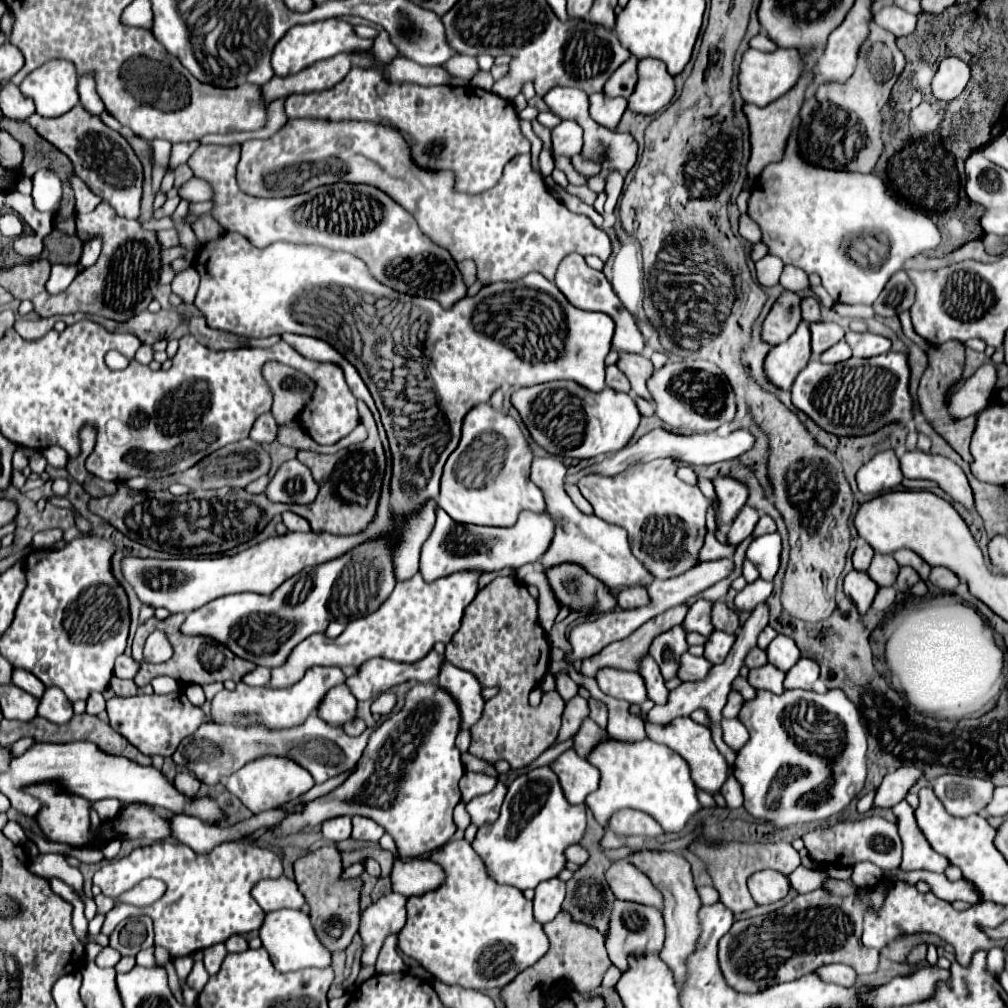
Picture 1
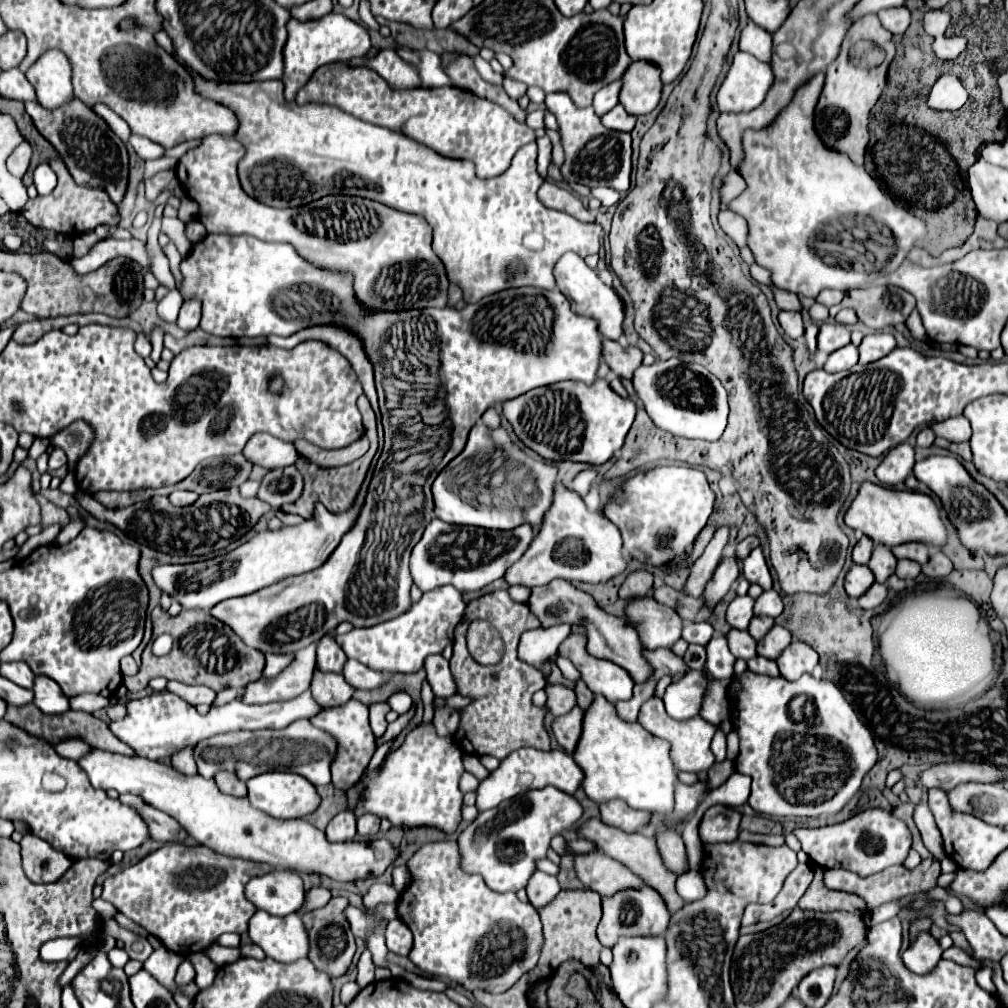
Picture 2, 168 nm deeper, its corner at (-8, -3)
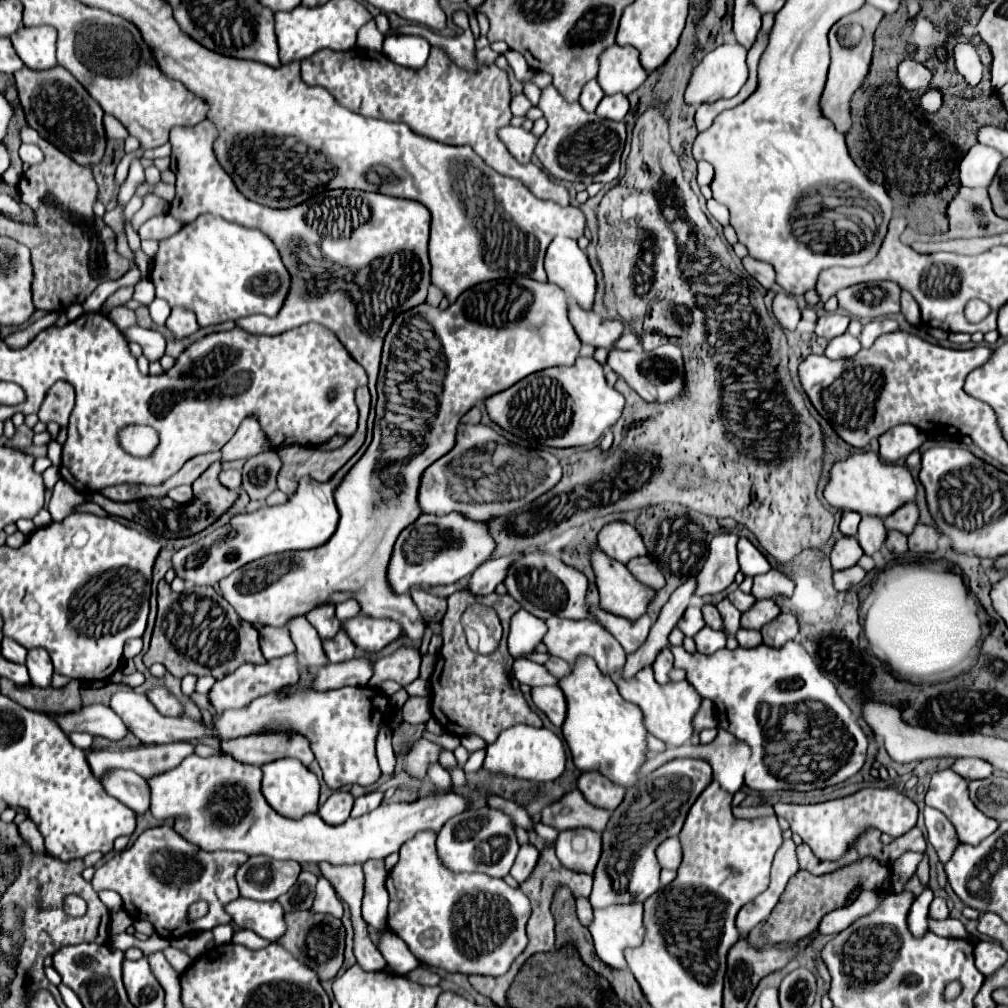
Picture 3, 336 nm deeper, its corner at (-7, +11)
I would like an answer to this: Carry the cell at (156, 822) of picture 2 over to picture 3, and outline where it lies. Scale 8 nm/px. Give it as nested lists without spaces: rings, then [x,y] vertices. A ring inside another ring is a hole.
[[[109,770],[101,776],[101,784],[109,796],[117,798],[133,812],[141,814],[149,810],[149,786],[139,774],[131,770]]]

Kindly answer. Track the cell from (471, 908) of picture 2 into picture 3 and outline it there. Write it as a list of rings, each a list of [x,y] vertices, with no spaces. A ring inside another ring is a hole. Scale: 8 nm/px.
[[[419,832],[413,840],[407,840],[401,846],[399,862],[391,868],[385,882],[389,892],[387,926],[409,946],[411,954],[417,956],[421,964],[467,976],[469,974],[501,976],[509,970],[511,962],[527,946],[525,924],[531,914],[529,900],[519,888],[511,888],[499,878],[491,878],[479,872],[455,874],[443,868],[443,864],[437,858],[435,838],[437,838],[435,832]]]

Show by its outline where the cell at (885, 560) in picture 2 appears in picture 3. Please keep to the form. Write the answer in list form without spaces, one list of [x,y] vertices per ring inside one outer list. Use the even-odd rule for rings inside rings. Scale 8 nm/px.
[[[863,516],[861,524],[859,524],[859,532],[857,532],[857,540],[863,548],[865,554],[873,554],[877,552],[887,538],[887,530],[883,526],[883,520],[877,516]]]

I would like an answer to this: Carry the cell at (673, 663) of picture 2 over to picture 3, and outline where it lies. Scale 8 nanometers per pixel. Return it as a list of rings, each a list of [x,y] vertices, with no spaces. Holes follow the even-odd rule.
[[[591,608],[591,612],[599,626],[607,628],[613,638],[623,646],[625,654],[633,654],[645,642],[651,628],[649,616],[641,616],[641,620],[625,620],[623,616],[613,616],[603,608]]]

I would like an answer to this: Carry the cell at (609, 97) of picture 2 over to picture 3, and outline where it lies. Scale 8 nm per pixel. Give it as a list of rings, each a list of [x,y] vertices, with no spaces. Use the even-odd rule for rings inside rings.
[[[591,80],[591,82],[587,82],[587,84],[583,86],[583,92],[581,92],[581,96],[579,96],[579,104],[581,104],[581,108],[585,108],[587,112],[595,112],[597,104],[601,102],[603,96],[605,96],[605,94],[603,94],[603,90],[599,88],[599,84],[597,84],[595,80]]]

